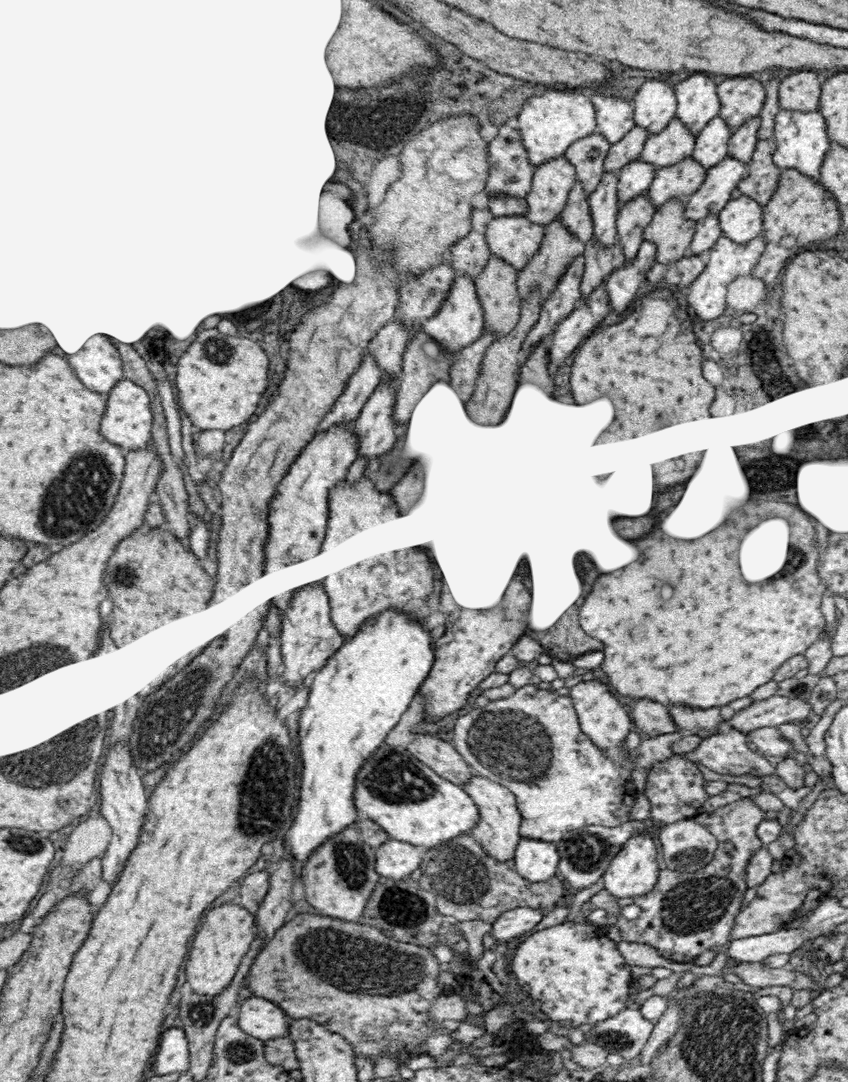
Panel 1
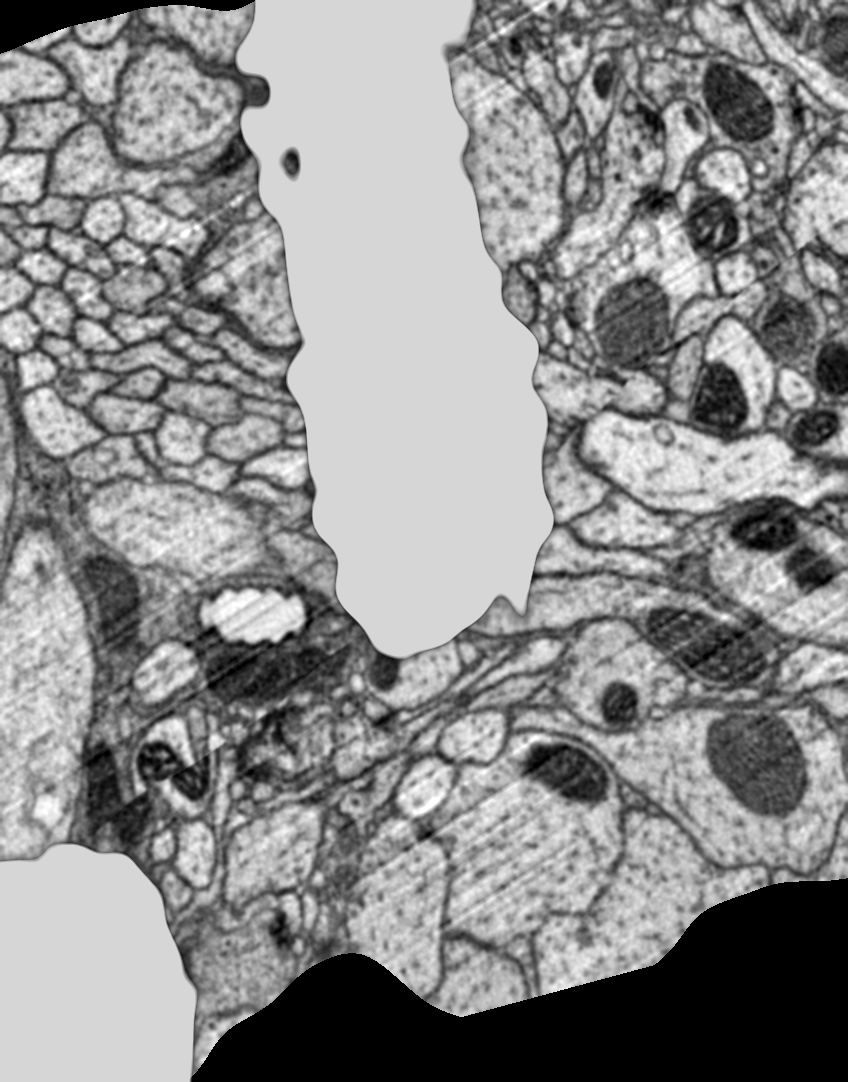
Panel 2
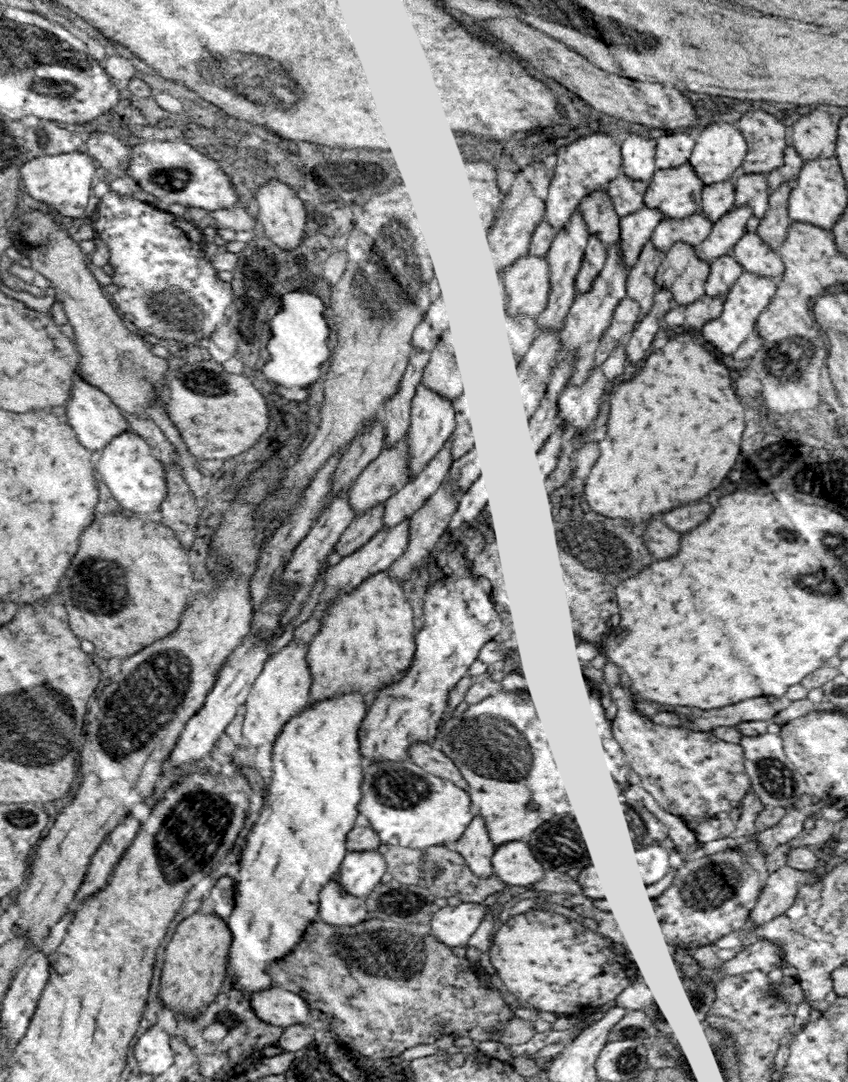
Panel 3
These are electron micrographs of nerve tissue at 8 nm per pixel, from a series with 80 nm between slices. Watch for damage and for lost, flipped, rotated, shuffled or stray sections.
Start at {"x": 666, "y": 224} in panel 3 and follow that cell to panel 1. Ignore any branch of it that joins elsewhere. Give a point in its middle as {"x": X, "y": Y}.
{"x": 677, "y": 182}

